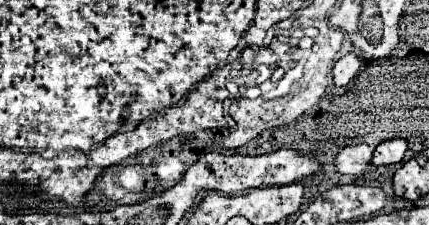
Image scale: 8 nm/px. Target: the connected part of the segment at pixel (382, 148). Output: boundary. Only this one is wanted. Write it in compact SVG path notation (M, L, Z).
M395 138L395 140L387 140L387 142L381 142L375 152L373 152L373 164L375 166L389 166L389 164L397 164L403 160L403 154L407 150L407 142L401 140L401 138Z

